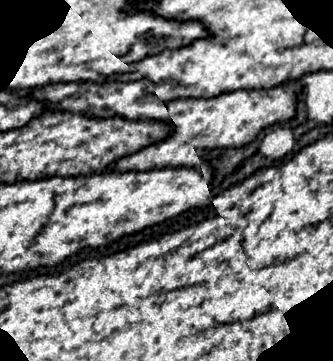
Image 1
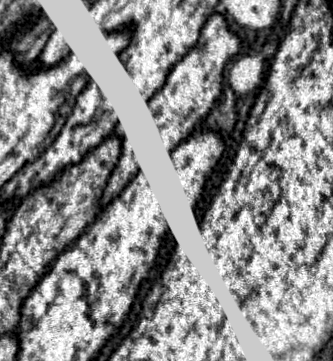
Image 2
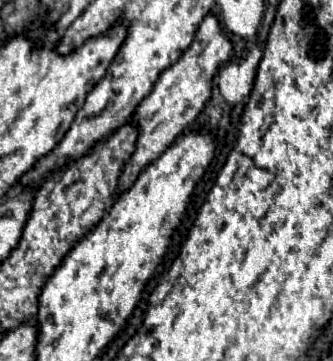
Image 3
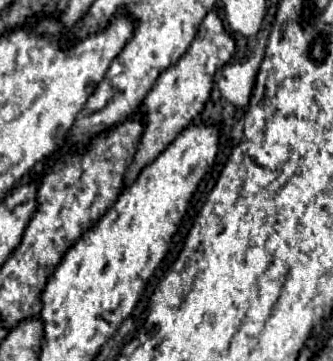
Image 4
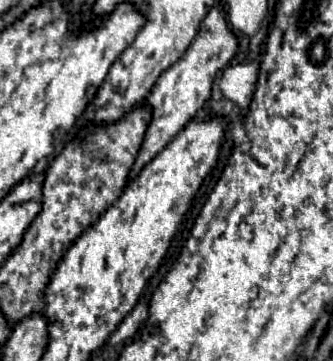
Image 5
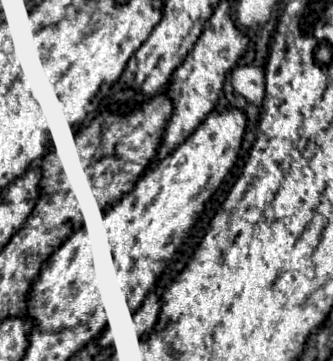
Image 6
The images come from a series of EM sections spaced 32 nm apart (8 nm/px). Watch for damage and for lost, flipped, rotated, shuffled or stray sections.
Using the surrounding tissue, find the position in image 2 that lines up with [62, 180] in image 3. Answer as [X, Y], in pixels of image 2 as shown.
[50, 186]

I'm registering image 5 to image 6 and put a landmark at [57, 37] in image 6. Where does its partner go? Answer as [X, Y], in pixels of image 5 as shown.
[45, 41]

